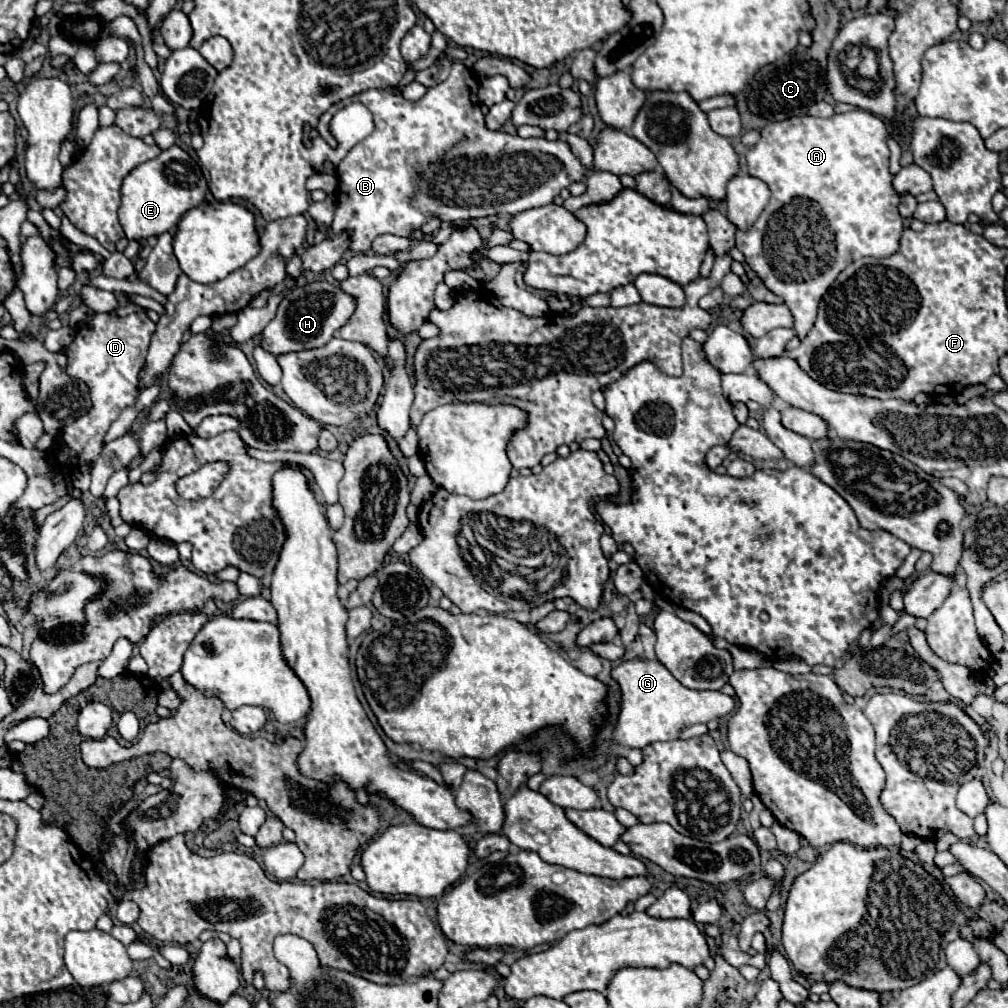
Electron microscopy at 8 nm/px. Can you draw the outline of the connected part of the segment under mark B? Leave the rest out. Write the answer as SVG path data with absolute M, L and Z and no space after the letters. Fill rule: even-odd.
M454 62L450 76L444 82L428 88L428 92L416 102L410 102L400 94L392 94L390 90L366 90L330 106L328 112L322 114L318 132L332 148L336 148L338 142L330 134L328 124L342 106L360 100L374 116L374 132L366 140L358 142L336 168L340 192L332 234L342 234L344 230L352 232L352 252L368 252L374 238L380 234L410 236L434 216L438 216L442 222L498 214L514 216L524 210L550 204L562 188L584 180L584 166L572 154L566 142L520 138L518 134L486 128L477 96L479 85L470 68ZM486 132L488 136L496 136L494 140L500 140L500 146L490 142L490 138L478 138ZM438 154L444 154L442 158L446 158L446 170L442 170L442 174L446 174L446 194L442 194L442 190L438 190L438 194L434 194L434 190L426 190L426 194L422 194L418 186L414 188L412 176L418 174L426 164L436 162Z

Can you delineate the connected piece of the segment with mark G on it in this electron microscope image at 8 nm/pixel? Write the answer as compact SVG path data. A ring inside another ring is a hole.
M624 660L612 670L622 690L622 710L614 728L614 740L630 748L644 748L658 740L676 740L684 728L706 724L730 714L736 706L732 696L714 690L692 690L682 686L658 660Z

